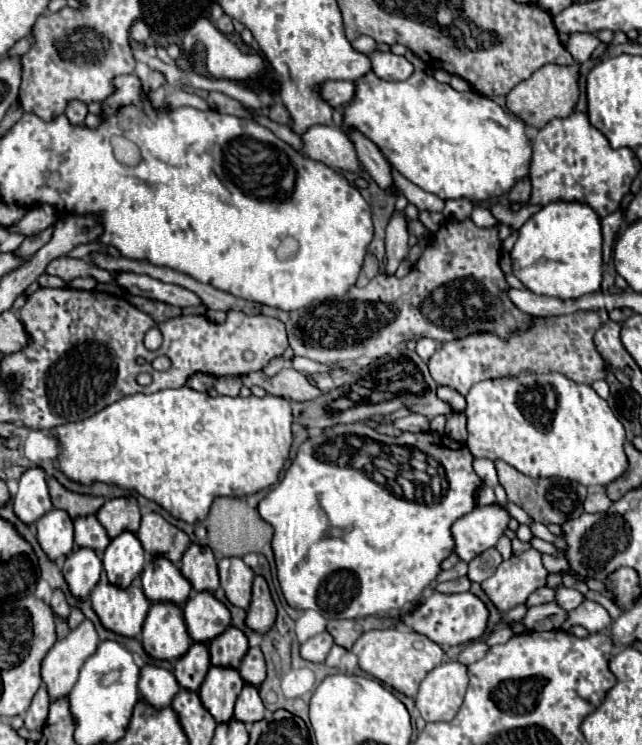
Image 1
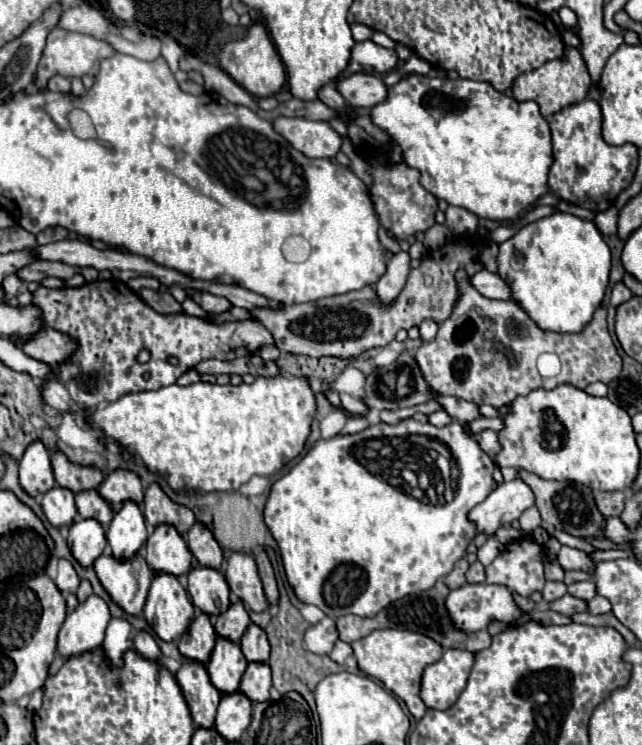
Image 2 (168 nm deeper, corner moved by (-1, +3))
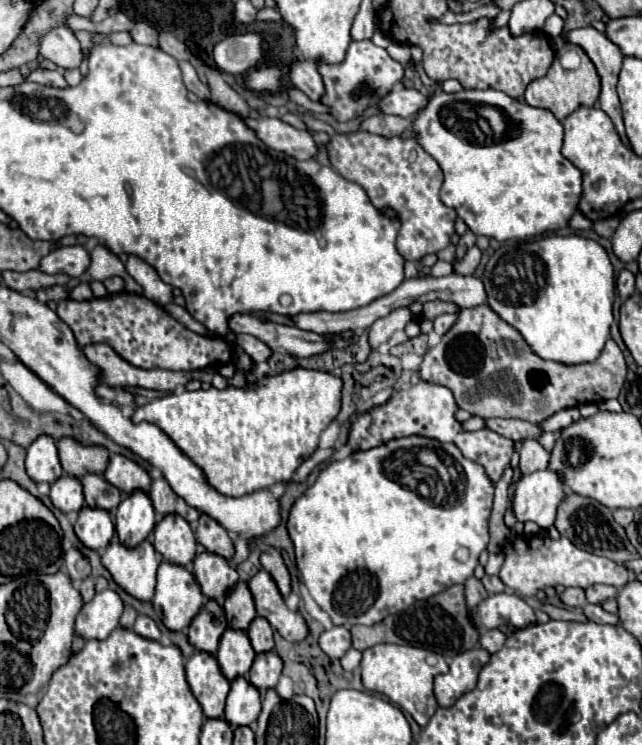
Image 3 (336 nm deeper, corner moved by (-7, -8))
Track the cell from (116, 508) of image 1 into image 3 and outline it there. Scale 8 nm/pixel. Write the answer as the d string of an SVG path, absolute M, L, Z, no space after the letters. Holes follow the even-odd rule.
M118 453L110 455L104 477L112 485L116 485L122 493L130 493L130 491L136 491L136 489L142 489L142 491L150 489L148 471L140 463L128 459L124 455L118 455Z

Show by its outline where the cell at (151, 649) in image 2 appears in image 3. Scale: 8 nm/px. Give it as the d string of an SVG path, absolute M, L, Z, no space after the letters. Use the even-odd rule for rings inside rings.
M138 615L136 623L134 623L134 631L148 639L160 639L160 629L154 623L154 619L150 619L148 615Z

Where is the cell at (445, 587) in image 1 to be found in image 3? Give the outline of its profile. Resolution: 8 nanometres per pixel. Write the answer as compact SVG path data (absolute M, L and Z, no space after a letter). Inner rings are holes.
M484 575L484 579L482 579L482 583L484 583L484 587L486 587L486 591L490 593L490 595L494 595L494 593L502 593L502 591L506 591L506 587L504 587L504 583L498 579L498 577L488 577L488 575Z

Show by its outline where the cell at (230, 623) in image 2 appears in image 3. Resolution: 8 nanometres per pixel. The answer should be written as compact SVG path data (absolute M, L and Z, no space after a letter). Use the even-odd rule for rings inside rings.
M238 581L232 591L224 597L224 615L228 621L228 627L246 631L250 621L256 617L256 607L252 593L248 591L248 581Z

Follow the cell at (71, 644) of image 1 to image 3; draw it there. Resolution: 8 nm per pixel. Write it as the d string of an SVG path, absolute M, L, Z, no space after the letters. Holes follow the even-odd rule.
M104 589L94 595L92 601L84 603L76 617L76 633L86 639L106 639L120 621L122 599L116 591Z

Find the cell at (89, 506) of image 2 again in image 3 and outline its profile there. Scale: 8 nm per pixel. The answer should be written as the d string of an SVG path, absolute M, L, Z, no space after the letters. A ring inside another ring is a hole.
M84 475L82 477L84 485L84 497L86 505L90 507L102 507L102 509L116 509L118 503L122 501L122 491L118 487L112 487L102 475Z

